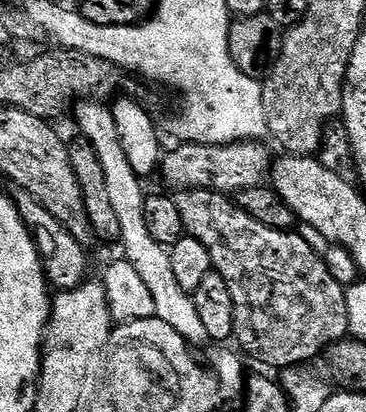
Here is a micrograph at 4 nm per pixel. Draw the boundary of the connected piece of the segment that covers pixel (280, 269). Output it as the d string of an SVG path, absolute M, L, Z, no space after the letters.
M206 189L180 190L175 196L175 207L179 207L186 234L207 247L213 272L223 275L227 282L237 308L233 337L259 364L289 371L304 366L301 364L312 357L320 358L337 341L344 341L350 336L346 286L340 285L335 275L331 275L324 256L311 251L307 239L303 239L300 232L267 227L259 223L259 219L251 219L251 215L240 209L232 196Z

